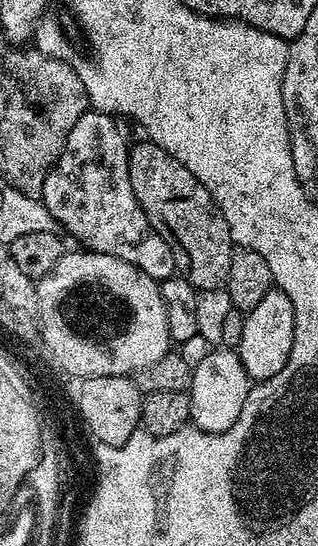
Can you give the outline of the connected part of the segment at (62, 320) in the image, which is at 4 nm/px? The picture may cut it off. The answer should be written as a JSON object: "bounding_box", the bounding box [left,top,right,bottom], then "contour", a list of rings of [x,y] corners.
{"bounding_box":[37,248,173,380],"contour":[[[86,248],[80,249],[78,252],[80,254],[64,252],[61,260],[57,260],[57,264],[53,264],[51,271],[37,282],[37,314],[40,332],[51,353],[52,363],[58,369],[60,366],[65,373],[72,374],[75,380],[82,380],[93,376],[134,376],[141,368],[149,368],[149,364],[161,360],[161,356],[165,356],[172,349],[173,343],[169,336],[169,316],[165,316],[165,300],[161,300],[159,282],[150,278],[145,272],[141,272],[141,268],[137,268],[117,256],[94,254],[92,250]]]}

